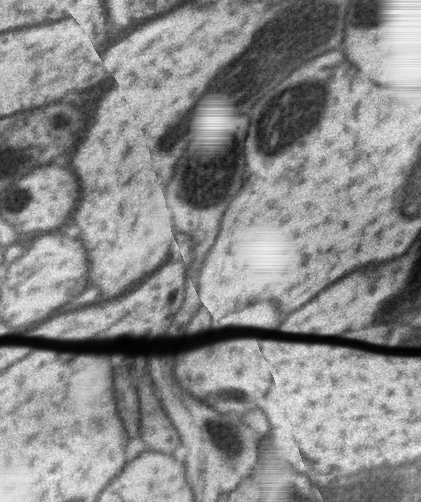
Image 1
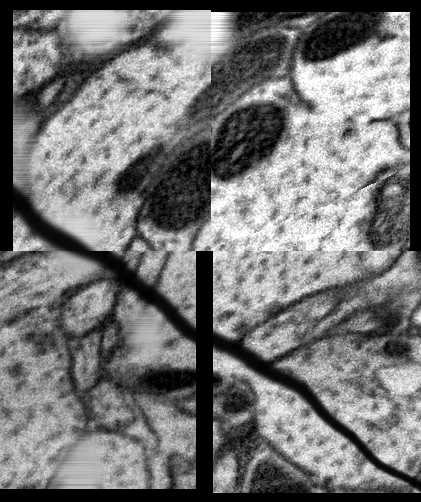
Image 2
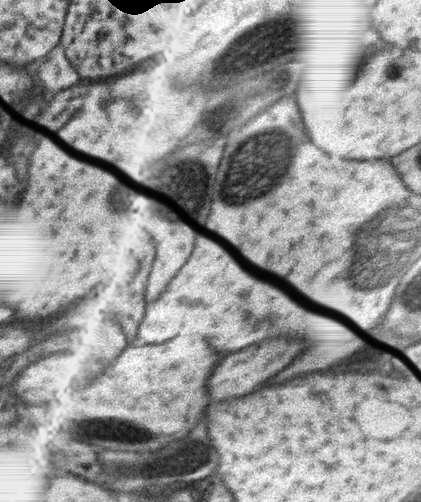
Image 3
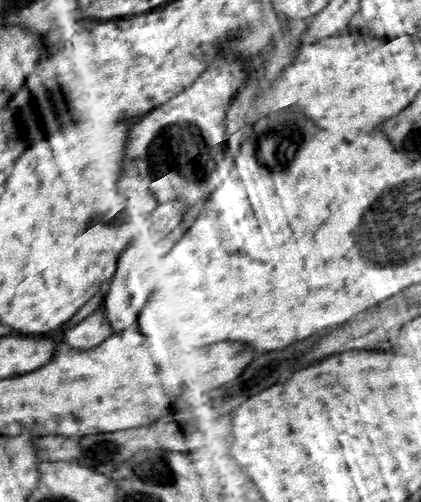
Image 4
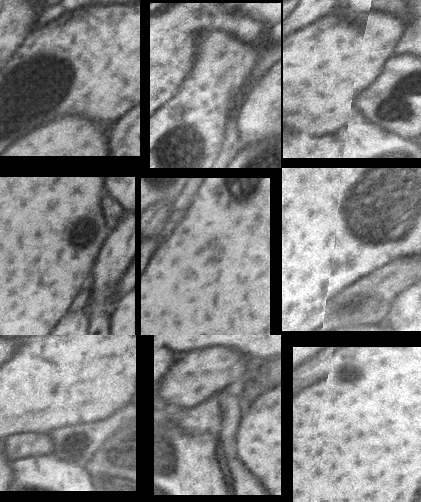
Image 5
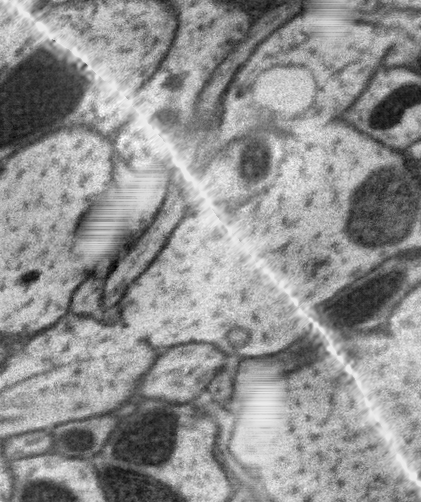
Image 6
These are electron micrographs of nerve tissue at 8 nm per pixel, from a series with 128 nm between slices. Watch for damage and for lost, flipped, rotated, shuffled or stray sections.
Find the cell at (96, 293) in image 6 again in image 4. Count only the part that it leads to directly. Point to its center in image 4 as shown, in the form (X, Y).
(93, 330)

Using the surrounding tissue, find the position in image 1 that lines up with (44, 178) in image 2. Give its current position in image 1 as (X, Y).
(86, 174)

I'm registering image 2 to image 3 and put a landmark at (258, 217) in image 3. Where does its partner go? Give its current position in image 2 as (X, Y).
(248, 188)

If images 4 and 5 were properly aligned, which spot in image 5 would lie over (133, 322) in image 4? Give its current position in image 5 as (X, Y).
(112, 332)

